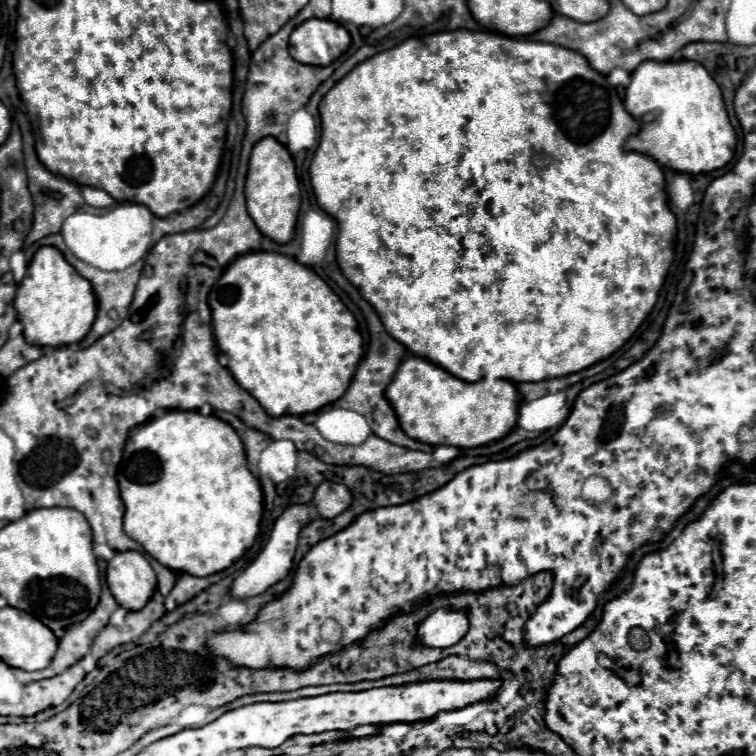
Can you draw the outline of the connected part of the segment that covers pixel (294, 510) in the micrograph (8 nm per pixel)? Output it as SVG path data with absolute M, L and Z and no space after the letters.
M290 504L284 508L284 512L276 520L272 536L270 536L268 544L264 546L264 550L260 552L260 556L234 580L232 590L230 590L232 596L250 598L250 596L262 594L264 590L268 590L272 584L276 584L278 580L282 580L290 572L292 562L294 562L294 552L298 546L298 532L302 532L302 524L306 524L306 520L312 520L308 504Z

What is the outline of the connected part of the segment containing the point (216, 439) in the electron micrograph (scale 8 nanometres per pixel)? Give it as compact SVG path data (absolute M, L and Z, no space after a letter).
M170 410L164 412L162 416L156 416L144 424L134 426L128 432L128 440L124 446L124 454L122 454L122 470L118 474L118 484L120 484L120 496L124 500L126 506L126 514L124 514L124 532L136 540L152 558L156 558L162 566L174 570L174 572L186 572L192 576L210 576L216 572L222 572L226 568L230 568L256 540L260 532L260 523L263 515L263 493L260 488L258 478L246 468L246 452L242 448L242 440L240 436L234 432L234 428L216 418L216 416L202 416L200 412L184 412L184 410Z

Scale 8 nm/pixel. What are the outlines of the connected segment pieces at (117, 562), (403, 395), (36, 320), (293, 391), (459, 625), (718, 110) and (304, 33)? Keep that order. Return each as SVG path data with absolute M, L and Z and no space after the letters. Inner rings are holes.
M116 552L106 566L106 584L122 608L138 610L154 594L156 574L140 552Z
M410 356L398 366L398 372L394 374L390 388L386 388L386 400L390 400L390 406L394 408L400 428L406 432L406 436L430 446L446 444L456 448L476 448L504 438L516 426L516 418L518 418L518 392L512 382L480 380L468 384L420 356Z
M42 246L32 258L26 278L18 286L14 308L17 319L24 326L24 338L28 344L66 346L80 342L92 328L96 316L96 298L90 282L76 274L58 248Z
M248 252L238 256L220 276L220 280L216 282L216 286L212 288L210 296L208 296L208 304L212 310L212 326L214 326L214 336L216 336L216 344L220 348L220 352L224 352L228 356L228 370L232 372L232 376L236 378L236 382L250 392L260 406L270 414L270 416L284 416L284 414L294 414L294 416L302 416L302 414L312 414L318 412L318 408L324 408L332 402L336 402L346 388L350 386L350 380L356 372L356 366L362 358L362 336L358 332L356 320L352 316L352 312L342 304L342 300L332 292L332 288L310 268L298 264L296 260L284 256L284 254L276 254L276 252Z
M436 610L418 628L418 642L432 648L446 648L456 644L468 632L466 612Z
M646 60L632 72L624 106L642 122L642 130L627 140L624 150L652 156L658 164L686 174L712 172L734 156L736 134L726 114L722 92L712 76L692 60Z
M310 18L290 36L290 54L294 60L312 66L328 66L350 46L348 30L334 20Z

